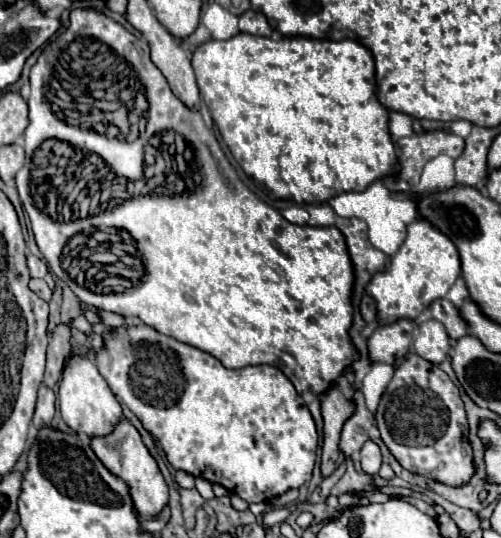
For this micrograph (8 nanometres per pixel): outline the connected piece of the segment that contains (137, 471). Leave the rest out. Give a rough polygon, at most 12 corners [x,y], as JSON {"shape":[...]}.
{"shape":[[123,416],[91,438],[99,460],[121,476],[137,514],[153,518],[167,502],[167,482]]}

